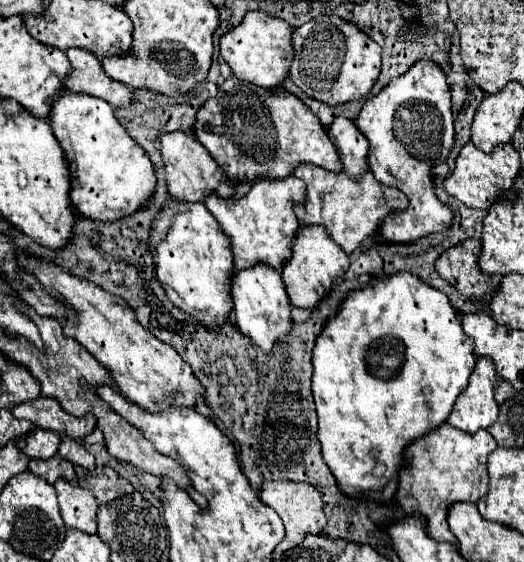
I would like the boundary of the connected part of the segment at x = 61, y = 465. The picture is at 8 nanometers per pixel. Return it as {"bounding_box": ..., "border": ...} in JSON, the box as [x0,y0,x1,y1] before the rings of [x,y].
{"bounding_box":[28,454,78,484],"border":[[[58,454],[52,456],[52,458],[48,458],[48,460],[30,460],[28,470],[32,474],[36,474],[38,478],[46,480],[48,484],[56,482],[58,478],[64,478],[70,484],[78,484],[78,478],[74,474],[74,466],[70,462],[66,462],[64,458],[60,458]]]}

